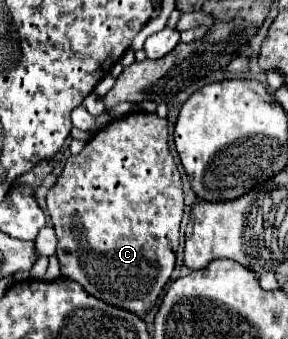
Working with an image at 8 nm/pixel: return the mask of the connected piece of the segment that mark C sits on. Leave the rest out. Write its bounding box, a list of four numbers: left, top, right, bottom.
[48,112,184,316]

